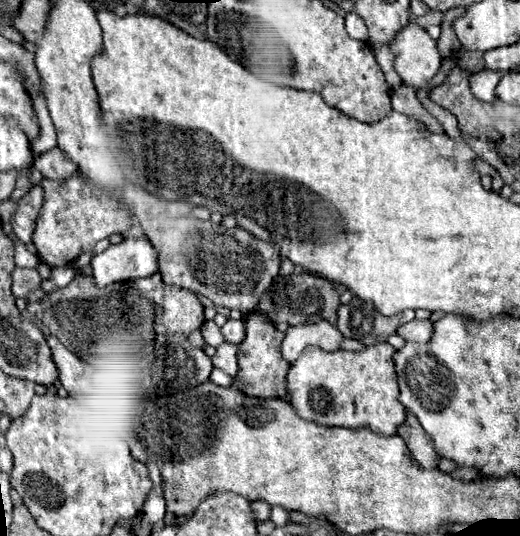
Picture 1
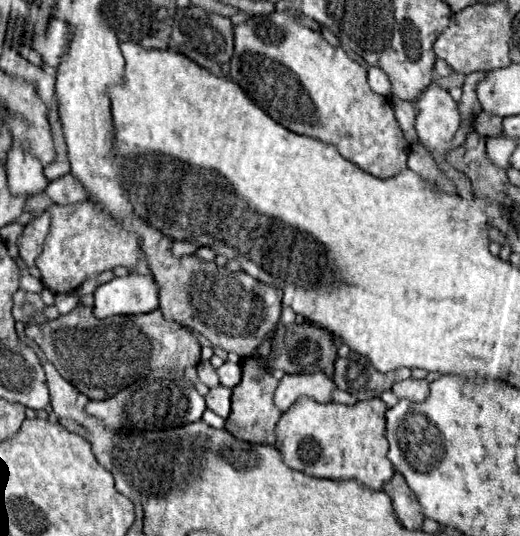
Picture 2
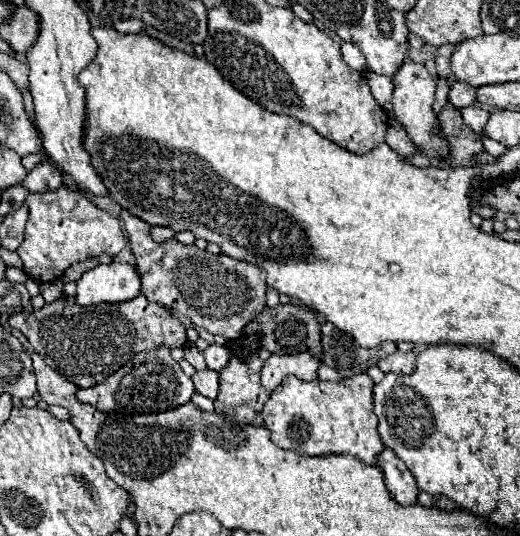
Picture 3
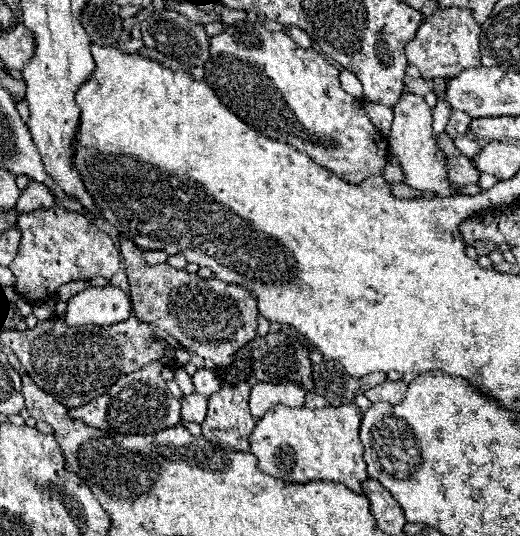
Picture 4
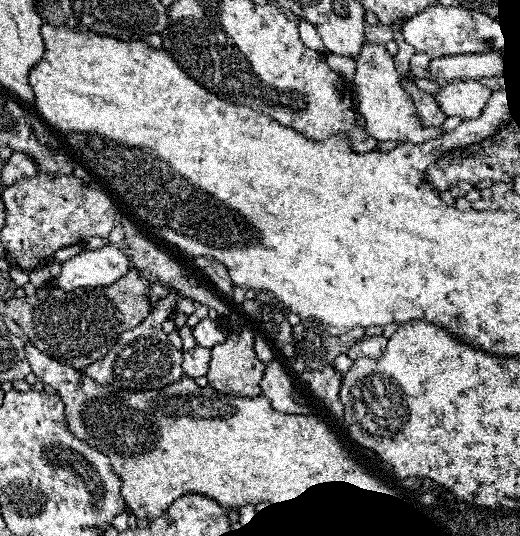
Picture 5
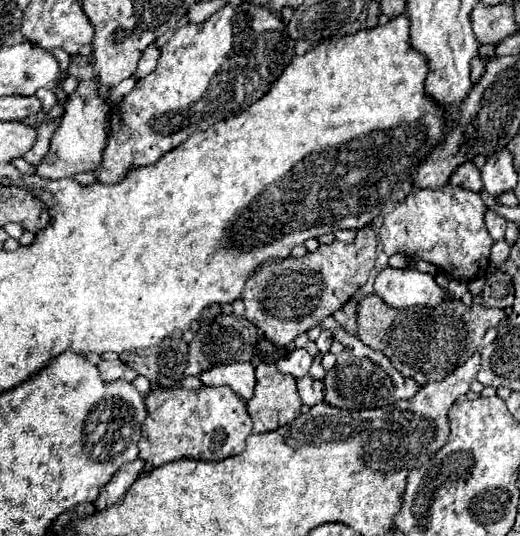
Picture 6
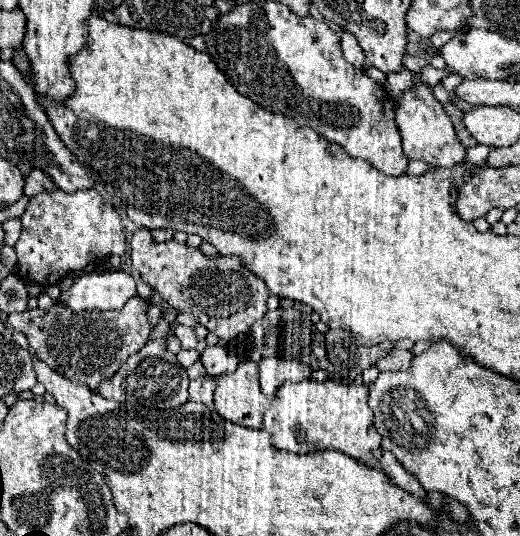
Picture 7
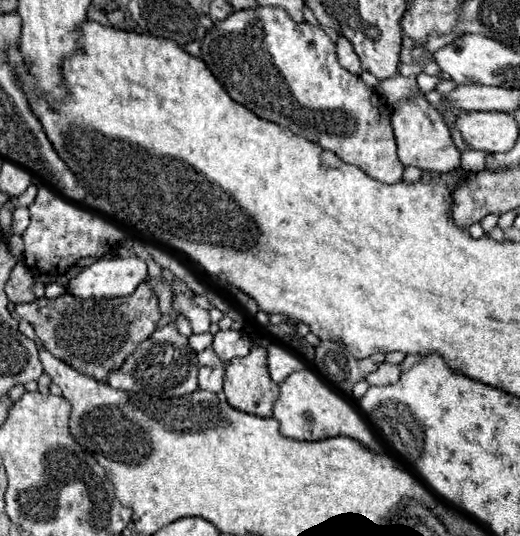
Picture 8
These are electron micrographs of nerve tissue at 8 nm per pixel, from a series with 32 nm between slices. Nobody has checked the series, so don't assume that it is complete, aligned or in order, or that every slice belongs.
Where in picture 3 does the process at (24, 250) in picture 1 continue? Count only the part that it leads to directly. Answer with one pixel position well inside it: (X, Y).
(15, 275)

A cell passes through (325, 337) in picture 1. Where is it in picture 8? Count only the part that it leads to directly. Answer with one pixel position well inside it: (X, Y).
(282, 361)

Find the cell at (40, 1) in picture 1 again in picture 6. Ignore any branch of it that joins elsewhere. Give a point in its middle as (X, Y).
(490, 24)

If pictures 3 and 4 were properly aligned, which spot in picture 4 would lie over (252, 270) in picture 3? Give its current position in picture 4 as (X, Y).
(244, 296)

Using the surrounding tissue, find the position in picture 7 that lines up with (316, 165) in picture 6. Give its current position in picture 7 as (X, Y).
(188, 163)

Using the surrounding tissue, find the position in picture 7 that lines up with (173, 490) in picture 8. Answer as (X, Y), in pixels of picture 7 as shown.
(168, 497)

